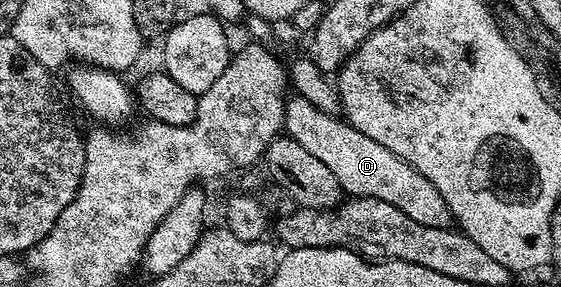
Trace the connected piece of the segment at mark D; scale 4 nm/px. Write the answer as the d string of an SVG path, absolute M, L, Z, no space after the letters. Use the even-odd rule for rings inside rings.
M292 95L287 98L284 107L283 132L298 143L302 143L302 147L306 147L306 151L310 151L310 155L315 155L321 163L326 163L326 168L338 179L345 194L352 197L382 199L382 203L390 203L398 207L402 215L410 215L410 219L414 219L414 223L422 223L422 227L446 229L453 224L454 218L450 207L446 207L446 199L438 195L438 187L434 187L434 183L427 181L418 170L410 167L402 158L396 157L394 151L386 151L382 143L374 143L370 135L362 135L362 131L348 124L347 120L323 114L318 107L312 106L306 99Z

